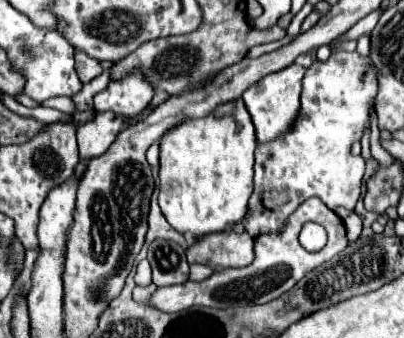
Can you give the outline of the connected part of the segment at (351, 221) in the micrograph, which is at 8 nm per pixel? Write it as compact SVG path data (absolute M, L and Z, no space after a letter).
M350 215L346 219L346 229L348 229L348 239L350 241L356 241L360 237L360 231L362 231L362 221L358 219L358 215Z

